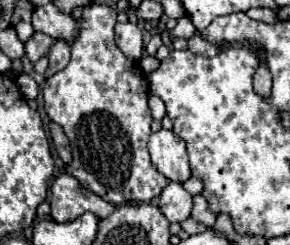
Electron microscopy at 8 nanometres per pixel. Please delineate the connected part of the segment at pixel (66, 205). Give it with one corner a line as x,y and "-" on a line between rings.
62,173
56,177
50,187
50,216
58,223
66,223
66,221
74,221
76,217
80,217
82,213
90,211
96,217
108,217
116,207
112,203
106,203
104,199
100,199
98,195
86,191
82,185
78,185
78,181
68,175

